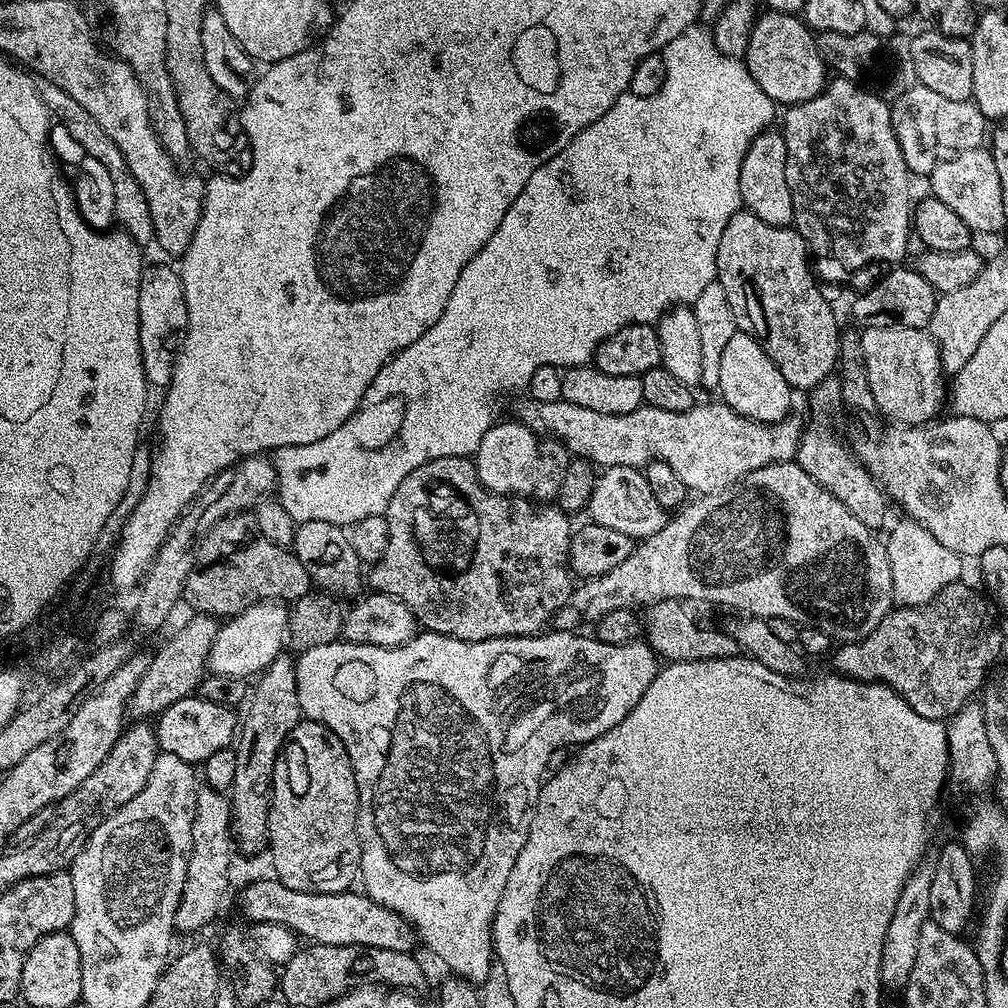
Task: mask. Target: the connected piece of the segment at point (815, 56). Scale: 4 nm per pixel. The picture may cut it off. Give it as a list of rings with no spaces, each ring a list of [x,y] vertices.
[[[764,10],[757,15],[756,25],[748,39],[748,49],[742,57],[746,67],[750,70],[750,78],[762,86],[762,94],[771,98],[777,106],[791,106],[801,104],[814,98],[823,90],[830,79],[830,69],[825,63],[824,56],[816,44],[816,36],[811,28],[804,23],[799,15],[790,12],[773,12]]]

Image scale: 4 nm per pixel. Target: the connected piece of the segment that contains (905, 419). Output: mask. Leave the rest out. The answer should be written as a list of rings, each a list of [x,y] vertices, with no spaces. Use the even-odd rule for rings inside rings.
[[[874,326],[866,328],[860,332],[862,349],[866,358],[866,375],[869,378],[870,391],[874,394],[874,402],[877,403],[877,410],[881,417],[889,416],[889,421],[895,422],[900,426],[919,426],[922,424],[931,424],[941,415],[940,407],[945,407],[946,404],[946,384],[943,380],[946,379],[946,373],[943,368],[943,362],[940,360],[939,346],[935,343],[932,337],[925,329],[922,328],[907,328],[906,326]]]

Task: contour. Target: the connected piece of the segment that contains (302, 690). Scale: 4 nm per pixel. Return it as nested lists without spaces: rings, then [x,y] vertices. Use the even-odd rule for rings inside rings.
[[[424,630],[397,648],[337,642],[314,646],[314,650],[299,653],[296,660],[296,689],[303,719],[325,724],[331,732],[338,734],[342,746],[346,746],[346,754],[356,775],[360,795],[358,876],[362,884],[364,880],[363,891],[374,902],[394,910],[406,923],[412,925],[416,930],[417,941],[421,945],[425,944],[452,971],[449,973],[453,977],[479,986],[486,982],[490,974],[490,966],[494,962],[492,923],[502,898],[502,890],[506,890],[510,870],[514,870],[514,862],[518,862],[518,854],[522,846],[526,846],[550,754],[559,748],[588,744],[618,726],[618,722],[622,722],[622,718],[626,718],[626,714],[638,706],[638,698],[646,694],[646,686],[654,682],[657,671],[658,657],[647,642],[634,639],[622,646],[610,646],[595,638],[583,640],[576,632],[555,630],[535,636],[503,636],[478,642]]]

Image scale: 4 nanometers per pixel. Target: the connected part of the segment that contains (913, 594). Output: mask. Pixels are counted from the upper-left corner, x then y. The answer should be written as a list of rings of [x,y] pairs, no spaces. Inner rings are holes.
[[[904,518],[901,521],[886,536],[890,574],[894,578],[892,595],[897,605],[918,608],[929,604],[946,586],[961,579],[962,558],[954,550],[946,550],[946,546],[942,546],[942,542],[938,542],[938,538],[934,538],[934,534],[930,534],[930,530],[923,528],[916,520]]]

